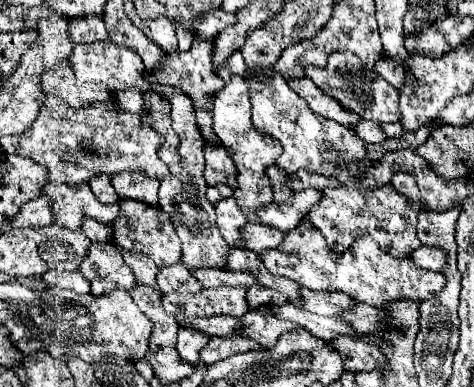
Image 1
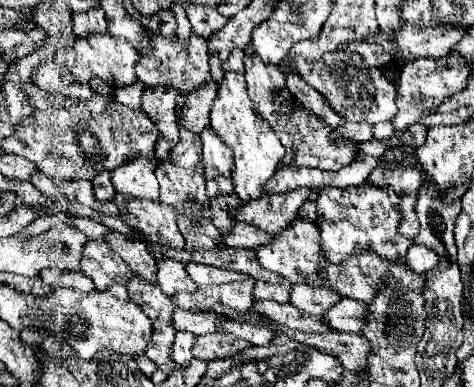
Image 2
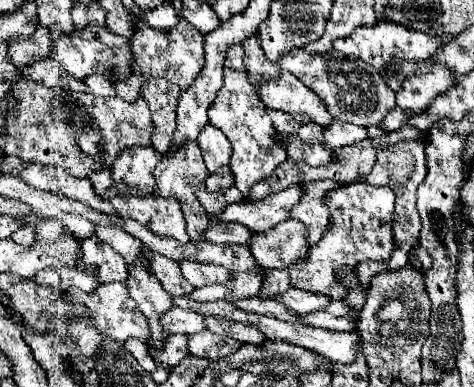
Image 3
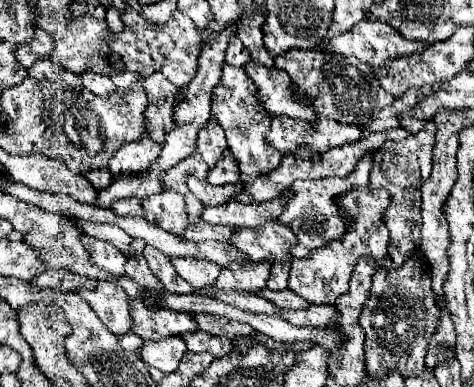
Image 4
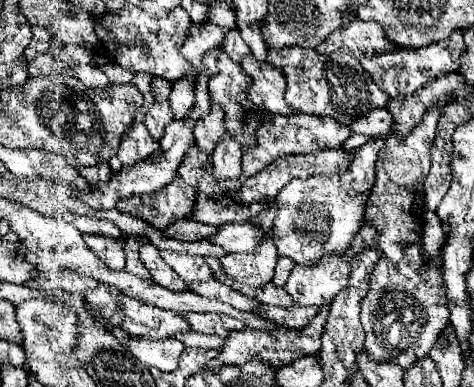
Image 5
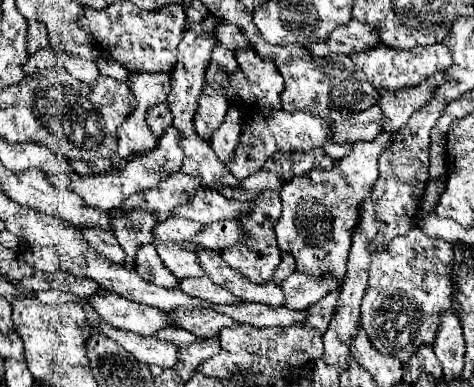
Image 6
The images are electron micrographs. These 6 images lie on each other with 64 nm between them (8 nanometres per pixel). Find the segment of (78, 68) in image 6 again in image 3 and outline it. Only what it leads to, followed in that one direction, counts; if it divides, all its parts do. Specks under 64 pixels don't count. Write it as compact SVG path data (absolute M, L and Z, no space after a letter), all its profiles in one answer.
M86 76L84 78L84 84L88 86L88 92L94 94L94 96L116 96L116 90L114 90L114 84L110 80L106 80L104 76Z

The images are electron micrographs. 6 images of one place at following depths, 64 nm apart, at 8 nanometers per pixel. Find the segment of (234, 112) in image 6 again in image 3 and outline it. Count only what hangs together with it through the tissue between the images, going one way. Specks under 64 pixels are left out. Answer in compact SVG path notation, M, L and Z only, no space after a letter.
M224 166L222 170L218 168L216 172L212 172L206 178L208 190L224 190L224 188L230 188L230 186L234 186L234 172L228 166Z

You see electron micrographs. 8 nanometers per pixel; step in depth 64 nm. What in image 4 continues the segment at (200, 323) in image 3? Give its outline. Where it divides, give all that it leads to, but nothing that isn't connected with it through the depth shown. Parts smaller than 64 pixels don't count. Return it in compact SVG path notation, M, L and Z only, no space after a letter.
M128 300L128 304L130 304L130 316L134 320L130 330L144 340L162 340L198 330L192 314L168 308L160 310L154 306L146 306L140 300Z

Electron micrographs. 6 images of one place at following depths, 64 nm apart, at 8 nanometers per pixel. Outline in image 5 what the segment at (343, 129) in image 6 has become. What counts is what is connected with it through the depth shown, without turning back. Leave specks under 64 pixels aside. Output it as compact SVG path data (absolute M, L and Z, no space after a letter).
M374 108L374 110L370 110L368 114L358 116L358 118L350 124L350 130L352 130L354 134L364 134L364 136L368 136L368 138L374 138L374 136L380 136L380 134L390 132L390 126L392 126L390 112L388 112L386 108Z

